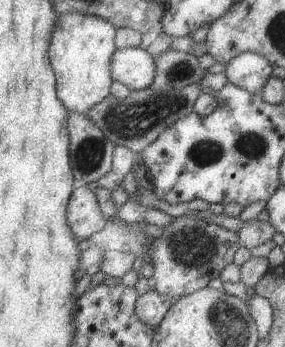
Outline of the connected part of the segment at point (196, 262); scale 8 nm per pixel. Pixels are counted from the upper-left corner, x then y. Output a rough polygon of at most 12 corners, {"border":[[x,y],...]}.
{"border":[[193,211],[147,239],[158,294],[206,287],[241,246]]}

